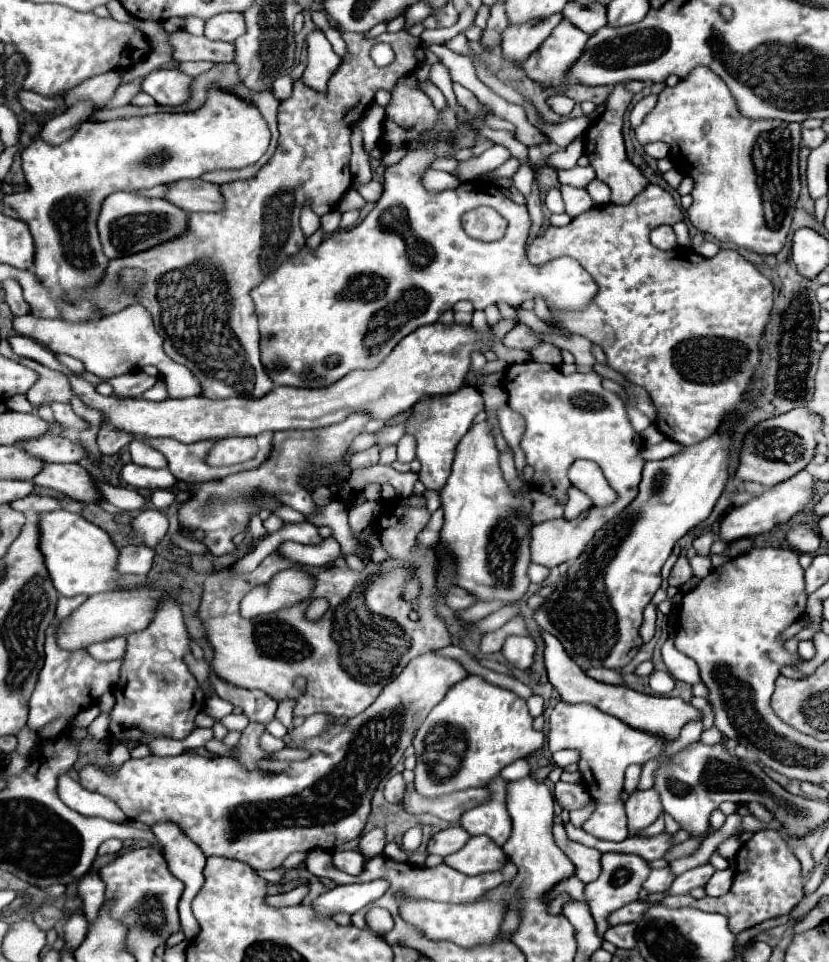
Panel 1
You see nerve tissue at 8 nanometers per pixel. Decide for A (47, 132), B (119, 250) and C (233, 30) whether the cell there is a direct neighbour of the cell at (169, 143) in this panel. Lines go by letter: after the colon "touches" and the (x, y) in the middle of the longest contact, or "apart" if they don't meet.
A: touches (62, 142)
B: touches (99, 215)
C: apart

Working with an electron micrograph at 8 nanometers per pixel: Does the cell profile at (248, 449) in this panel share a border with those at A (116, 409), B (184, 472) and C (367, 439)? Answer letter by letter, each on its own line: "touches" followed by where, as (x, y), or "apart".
A: touches (236, 436)
B: touches (230, 464)
C: apart

